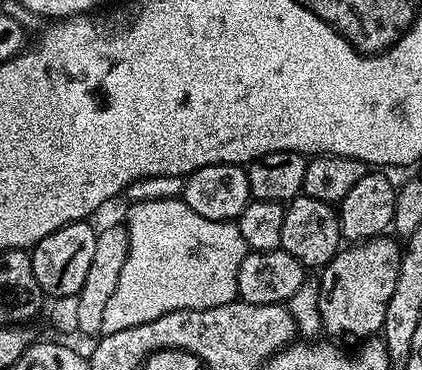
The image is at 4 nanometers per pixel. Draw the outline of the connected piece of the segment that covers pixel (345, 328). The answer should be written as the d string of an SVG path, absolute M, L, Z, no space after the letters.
M388 234L376 236L373 240L362 240L355 246L341 247L335 258L324 265L318 276L318 310L322 314L324 332L332 335L329 337L372 338L383 329L386 306L390 306L390 298L398 282L402 255L401 245L398 246L395 242L397 243Z

